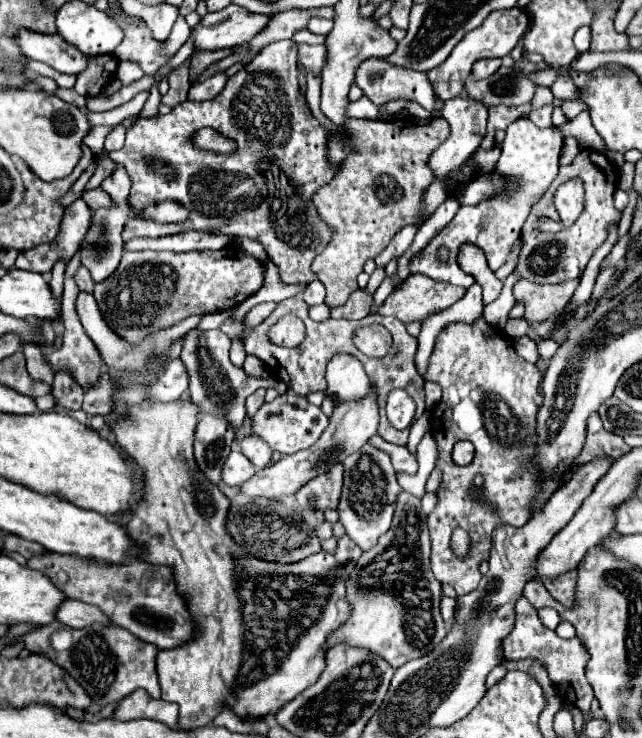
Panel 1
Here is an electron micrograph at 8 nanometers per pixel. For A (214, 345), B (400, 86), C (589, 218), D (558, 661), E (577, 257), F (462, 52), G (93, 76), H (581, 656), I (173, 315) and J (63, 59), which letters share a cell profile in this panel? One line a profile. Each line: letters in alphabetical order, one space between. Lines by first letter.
A
B
C E
D H
F
G
I
J

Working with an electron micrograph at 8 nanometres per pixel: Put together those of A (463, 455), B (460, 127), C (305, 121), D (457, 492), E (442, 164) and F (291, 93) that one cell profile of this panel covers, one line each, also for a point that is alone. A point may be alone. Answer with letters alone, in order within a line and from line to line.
A
B E
C F
D

